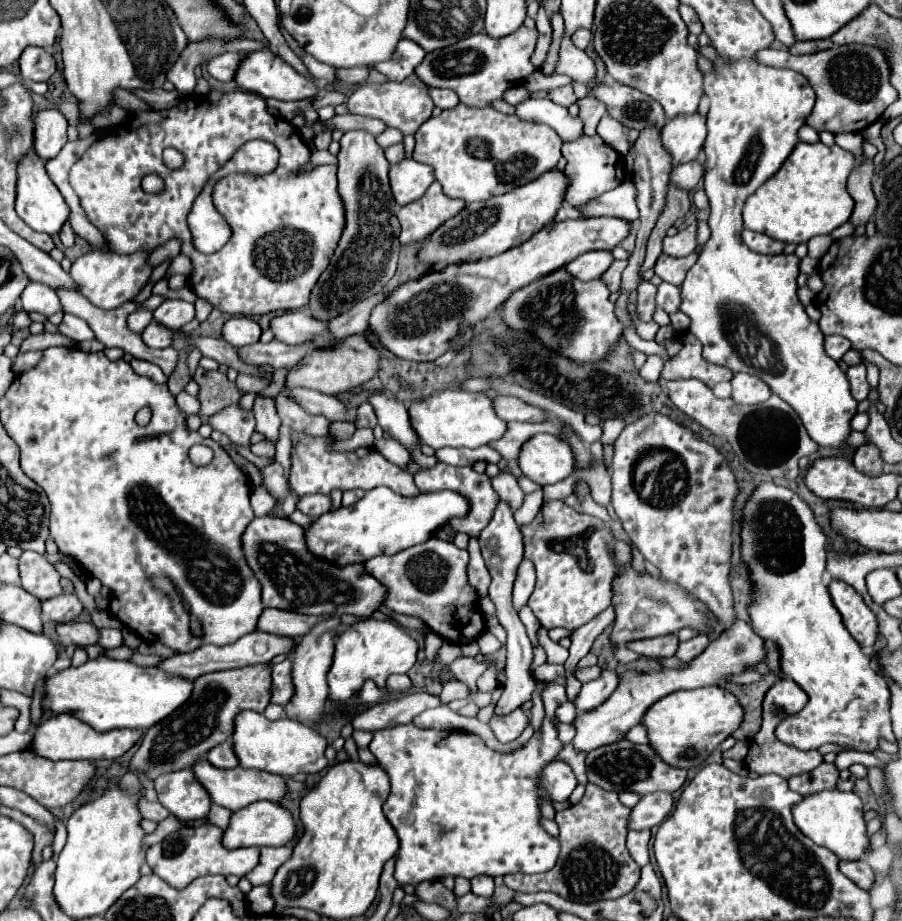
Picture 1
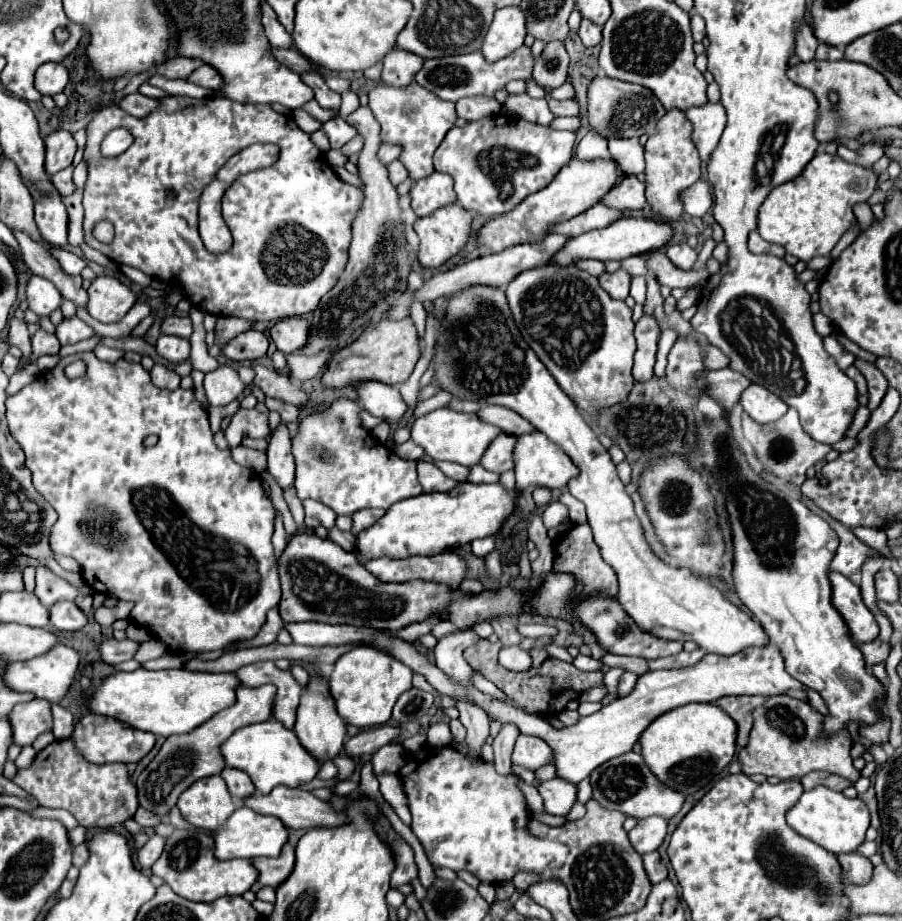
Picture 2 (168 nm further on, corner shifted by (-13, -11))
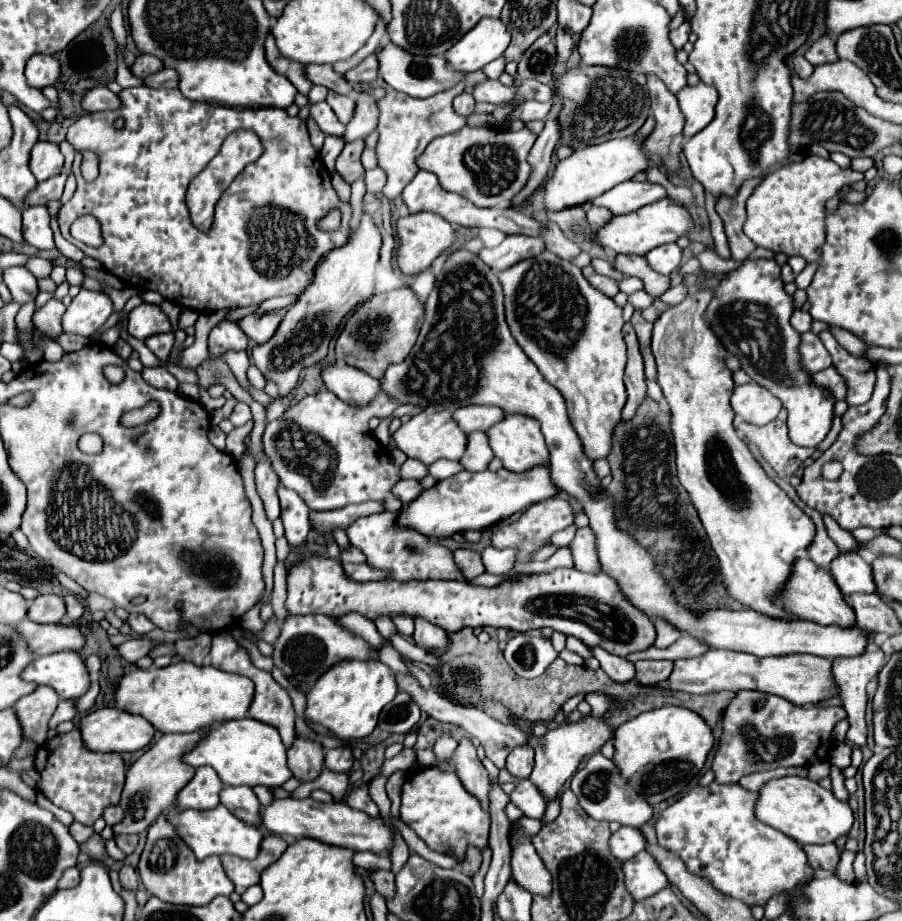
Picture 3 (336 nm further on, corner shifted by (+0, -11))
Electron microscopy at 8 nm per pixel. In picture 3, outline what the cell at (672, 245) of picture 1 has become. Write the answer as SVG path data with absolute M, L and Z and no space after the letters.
M666 243L666 245L660 245L660 247L654 247L650 253L644 255L644 259L648 261L648 265L662 273L662 275L670 275L678 265L680 265L680 259L682 259L682 251L676 243Z

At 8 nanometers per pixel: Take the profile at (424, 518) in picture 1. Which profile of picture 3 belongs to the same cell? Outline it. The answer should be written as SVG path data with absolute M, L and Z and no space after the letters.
M546 465L526 469L524 473L512 473L508 469L498 469L496 473L460 471L450 479L438 481L432 489L422 491L416 501L412 501L406 509L400 511L398 523L402 527L412 527L428 537L442 539L466 529L482 531L534 503L554 497L558 491L560 489L552 483L550 469Z

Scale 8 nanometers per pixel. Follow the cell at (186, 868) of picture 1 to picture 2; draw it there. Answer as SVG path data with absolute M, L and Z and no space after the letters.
M177 829L167 837L163 855L153 865L153 875L159 875L179 897L189 901L213 901L223 895L243 895L259 877L251 859L219 861L215 857L215 841L205 833L191 833Z

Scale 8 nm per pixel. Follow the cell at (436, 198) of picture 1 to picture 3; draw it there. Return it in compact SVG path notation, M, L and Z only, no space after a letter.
M414 213L408 217L400 217L396 221L396 235L398 235L398 247L396 247L396 263L404 275L416 275L430 267L430 263L452 245L454 229L448 221L444 221L436 213Z

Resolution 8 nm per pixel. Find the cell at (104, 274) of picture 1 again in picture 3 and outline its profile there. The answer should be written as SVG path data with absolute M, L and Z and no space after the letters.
M80 289L80 293L72 299L66 313L62 315L62 329L64 333L90 337L106 323L112 311L114 309L108 295L100 291Z

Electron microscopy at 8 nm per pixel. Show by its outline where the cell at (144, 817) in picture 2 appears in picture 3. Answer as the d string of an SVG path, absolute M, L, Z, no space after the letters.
M110 805L108 809L104 809L104 815L102 817L106 819L108 825L116 825L116 823L122 821L124 813L122 813L122 807L120 805Z

